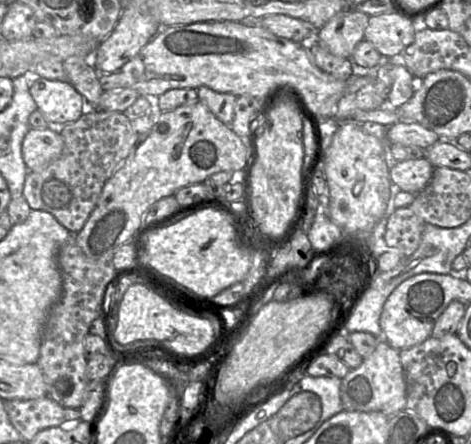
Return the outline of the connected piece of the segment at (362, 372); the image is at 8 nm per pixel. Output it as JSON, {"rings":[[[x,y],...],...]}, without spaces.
{"rings":[[[378,339],[374,351],[363,358],[358,368],[350,369],[342,379],[340,397],[346,411],[379,411],[390,417],[406,409],[406,390],[406,379],[399,351],[392,348],[384,339]]]}

